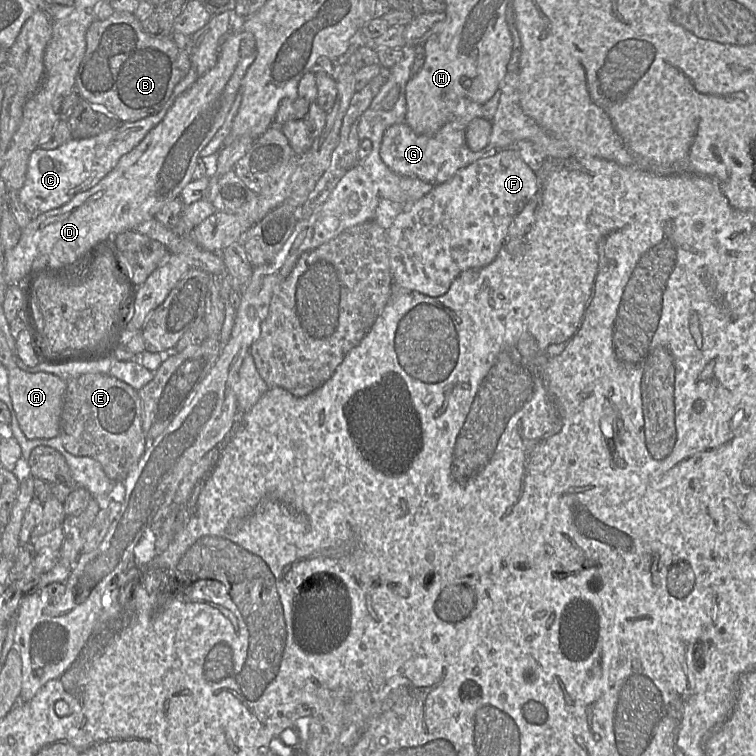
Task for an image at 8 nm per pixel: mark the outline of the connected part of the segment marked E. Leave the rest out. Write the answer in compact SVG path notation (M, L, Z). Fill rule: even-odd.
M207 336L200 345L192 345L169 355L155 371L153 379L138 391L127 383L102 373L86 372L67 380L58 435L63 447L74 456L92 457L101 464L111 480L123 481L143 455L147 440L158 437L181 408L191 401L200 383L214 366L222 348L219 339Z

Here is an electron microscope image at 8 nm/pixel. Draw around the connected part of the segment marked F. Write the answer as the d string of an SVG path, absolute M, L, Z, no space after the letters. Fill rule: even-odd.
M516 148L501 149L478 159L449 180L434 185L428 194L404 208L386 230L394 283L430 297L445 294L461 273L484 268L496 259L514 217L536 192L537 174Z

